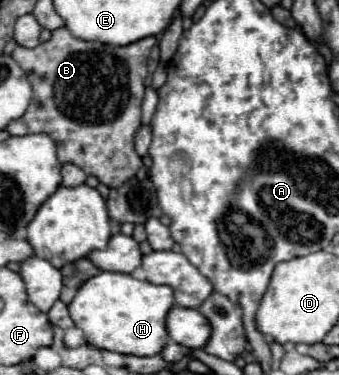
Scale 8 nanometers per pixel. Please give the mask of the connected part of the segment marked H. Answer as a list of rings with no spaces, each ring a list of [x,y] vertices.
[[[102,271],[78,289],[68,309],[74,325],[84,331],[88,345],[122,355],[150,357],[158,355],[168,341],[166,313],[172,305],[174,295],[168,285],[152,285],[126,273]]]

